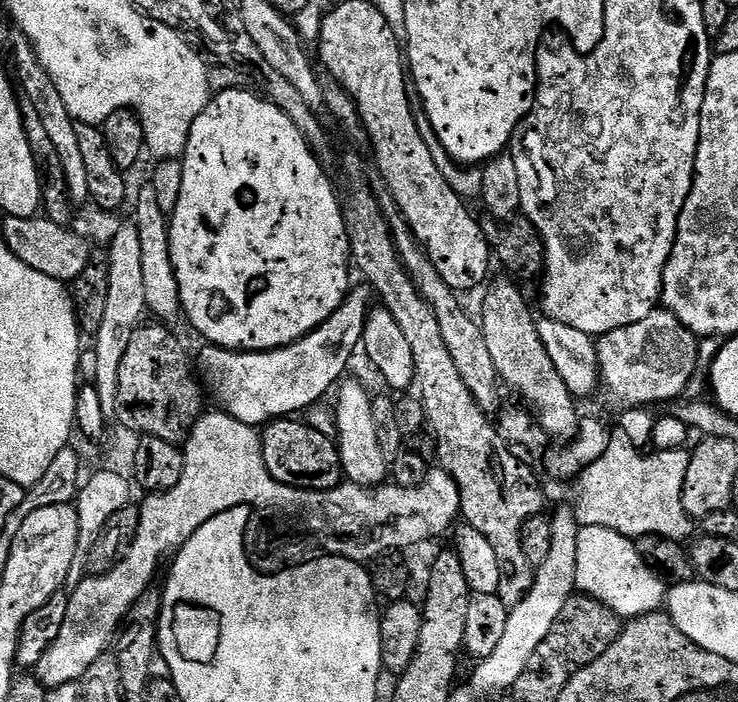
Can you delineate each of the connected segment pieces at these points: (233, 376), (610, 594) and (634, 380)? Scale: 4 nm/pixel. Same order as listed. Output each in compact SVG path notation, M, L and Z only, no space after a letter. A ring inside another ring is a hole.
M353 287L326 322L285 348L269 352L235 352L229 348L204 346L194 356L194 368L203 391L210 400L212 395L216 403L213 405L219 411L243 424L267 426L273 420L295 417L300 414L296 412L318 403L331 388L333 391L347 373L344 371L364 339L371 300L374 296L367 287Z
M582 526L578 536L577 557L575 559L575 589L606 605L622 620L636 619L646 613L659 611L667 599L667 585L638 554L635 541L631 537L618 534L608 527Z
M657 310L642 318L642 322L634 322L634 326L622 326L622 330L596 340L598 380L618 403L632 408L664 404L667 400L676 402L685 395L692 375L698 372L699 348L698 337L682 326L672 312Z

